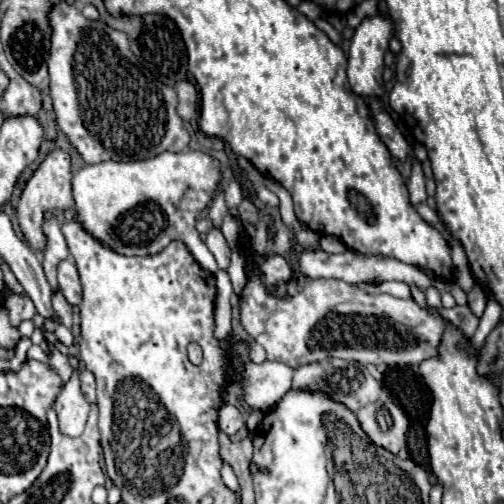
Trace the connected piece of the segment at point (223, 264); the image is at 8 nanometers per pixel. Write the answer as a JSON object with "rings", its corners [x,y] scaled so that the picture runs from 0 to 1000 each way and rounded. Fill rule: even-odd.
{"rings":[[[423,452],[423,456],[411,464],[407,484],[411,484],[411,492],[419,496],[419,504],[427,508],[435,532],[454,532],[454,488],[450,488],[442,464],[438,464],[431,452]]]}

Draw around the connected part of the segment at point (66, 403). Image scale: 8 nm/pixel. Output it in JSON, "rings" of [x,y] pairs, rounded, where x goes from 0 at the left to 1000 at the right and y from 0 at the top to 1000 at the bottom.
{"rings":[[[141,706],[137,714],[145,726],[145,746],[125,766],[105,810],[117,825],[121,857],[133,865],[157,865],[165,857],[173,825],[177,825],[177,798],[165,790],[165,782],[157,774],[157,714],[149,706]]]}

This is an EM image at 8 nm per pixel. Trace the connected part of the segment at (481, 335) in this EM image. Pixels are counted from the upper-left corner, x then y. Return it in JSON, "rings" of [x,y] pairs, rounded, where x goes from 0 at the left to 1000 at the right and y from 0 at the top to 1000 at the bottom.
{"rings":[[[970,591],[966,595],[966,607],[962,607],[962,619],[958,619],[958,627],[954,627],[954,639],[950,639],[950,647],[946,647],[946,659],[938,663],[938,690],[954,690],[954,683],[958,683],[958,675],[970,667],[970,659],[974,659],[974,651],[990,639],[990,631],[994,631],[994,619],[998,619],[998,607],[982,595],[982,591]]]}

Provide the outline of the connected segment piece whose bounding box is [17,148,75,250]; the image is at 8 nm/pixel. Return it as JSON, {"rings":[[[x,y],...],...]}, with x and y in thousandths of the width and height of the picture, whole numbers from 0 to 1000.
{"rings":[[[109,294],[89,310],[89,317],[65,341],[65,349],[50,365],[46,385],[38,393],[38,405],[34,405],[34,433],[38,433],[42,456],[54,472],[54,484],[62,492],[85,496],[85,456],[81,456],[85,421],[101,417],[101,421],[109,421],[109,429],[117,429],[133,413],[145,413],[145,409],[149,409],[149,401],[145,401],[145,389],[141,389],[141,310],[137,310],[133,298]]]}

